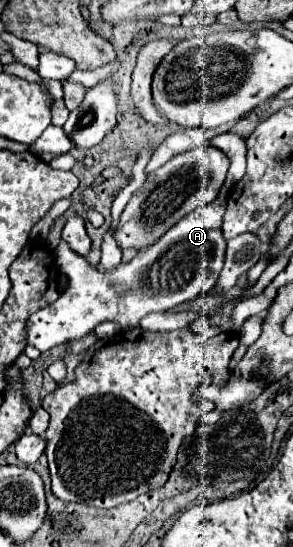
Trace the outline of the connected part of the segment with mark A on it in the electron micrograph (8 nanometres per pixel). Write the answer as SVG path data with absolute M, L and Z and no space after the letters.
M214 200L190 212L154 244L146 246L142 252L138 250L130 262L120 262L112 270L104 270L102 266L94 268L86 258L70 252L70 248L60 242L56 248L56 266L66 272L68 288L58 300L30 316L26 328L28 344L46 352L86 336L102 322L116 322L122 330L136 328L146 314L170 310L210 290L224 264L226 240L222 240L220 230L224 208L220 200Z

